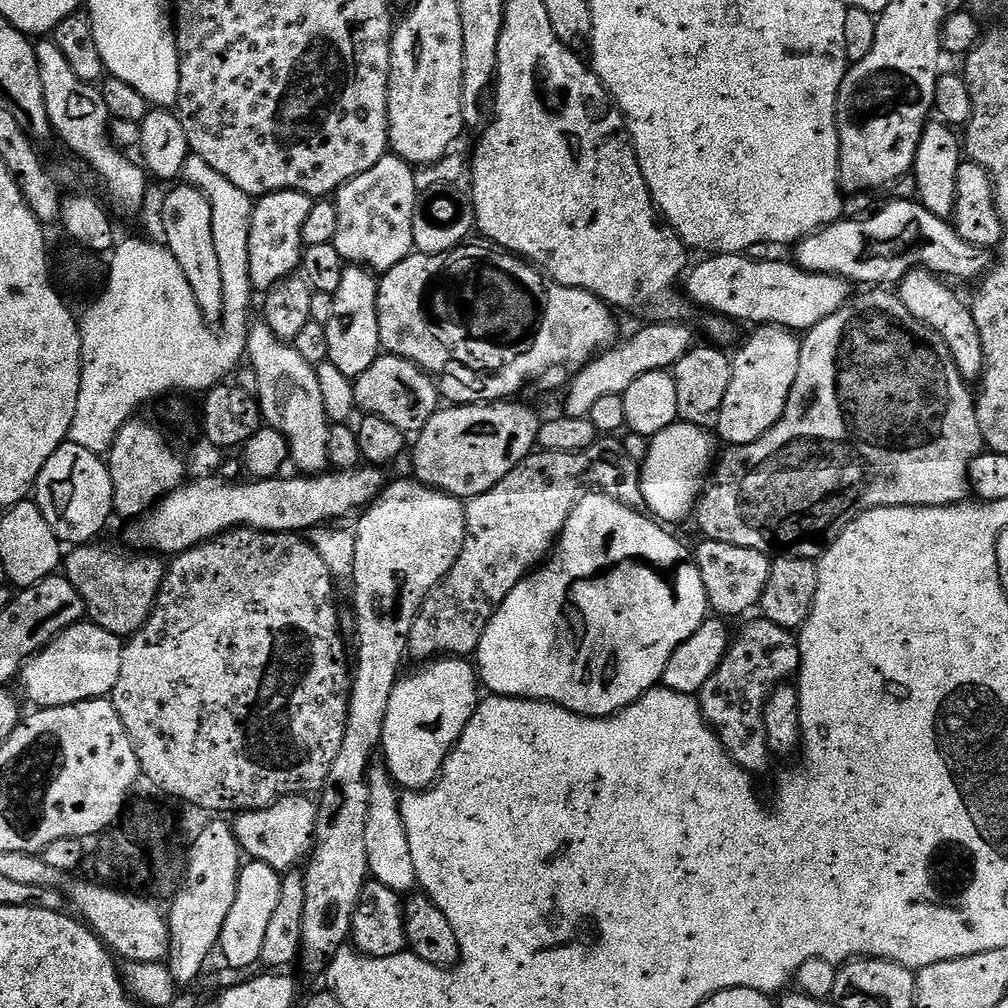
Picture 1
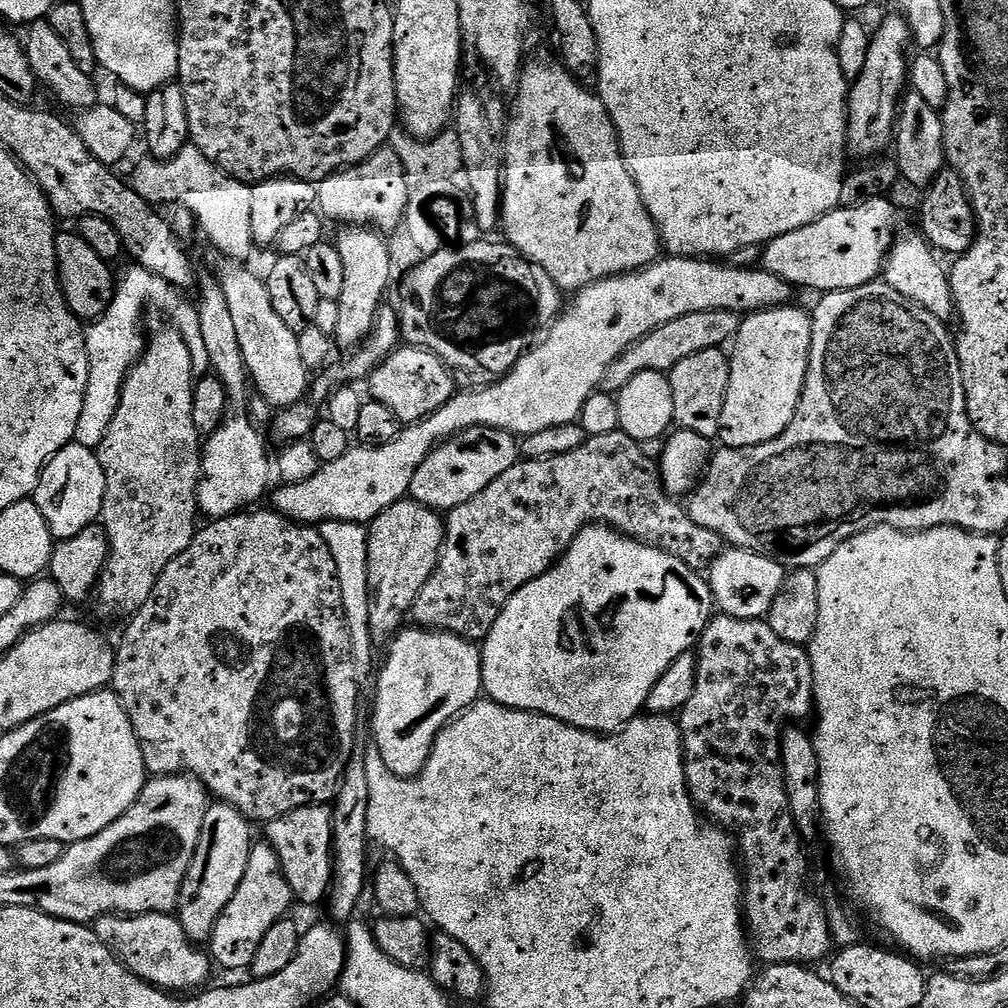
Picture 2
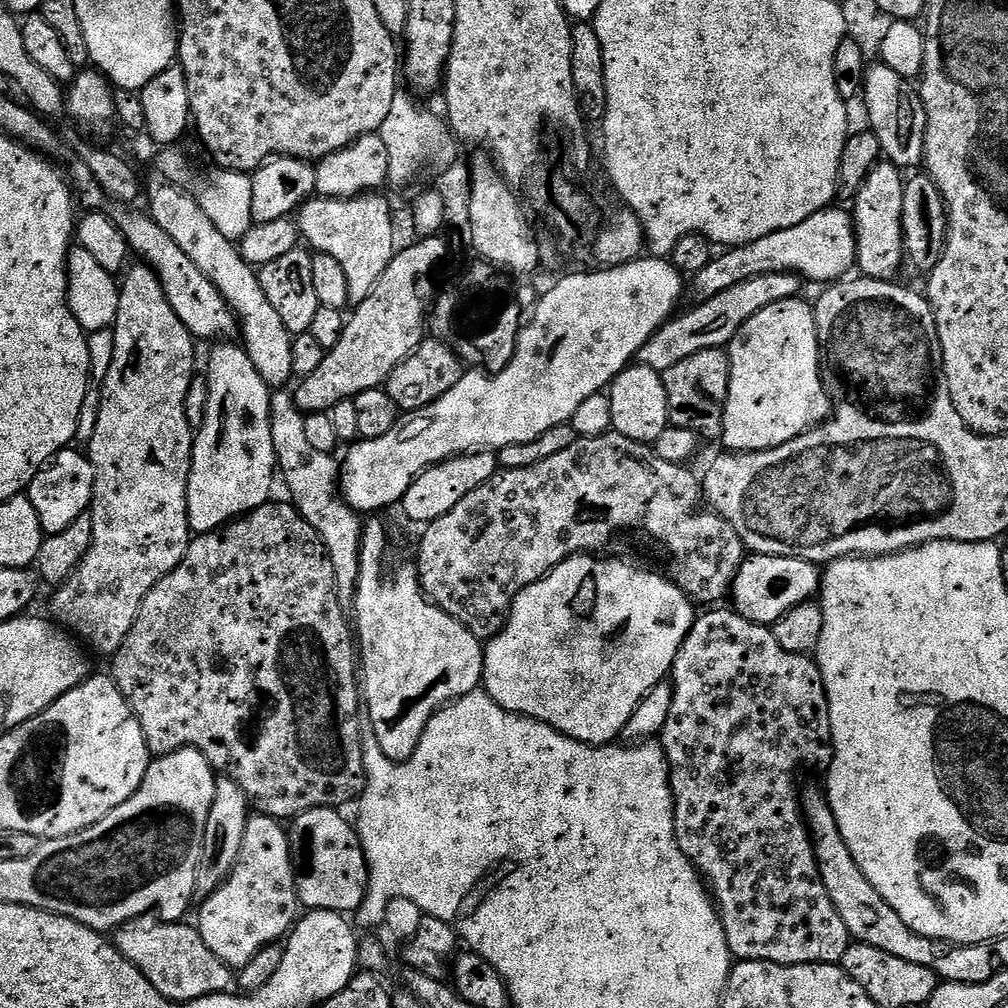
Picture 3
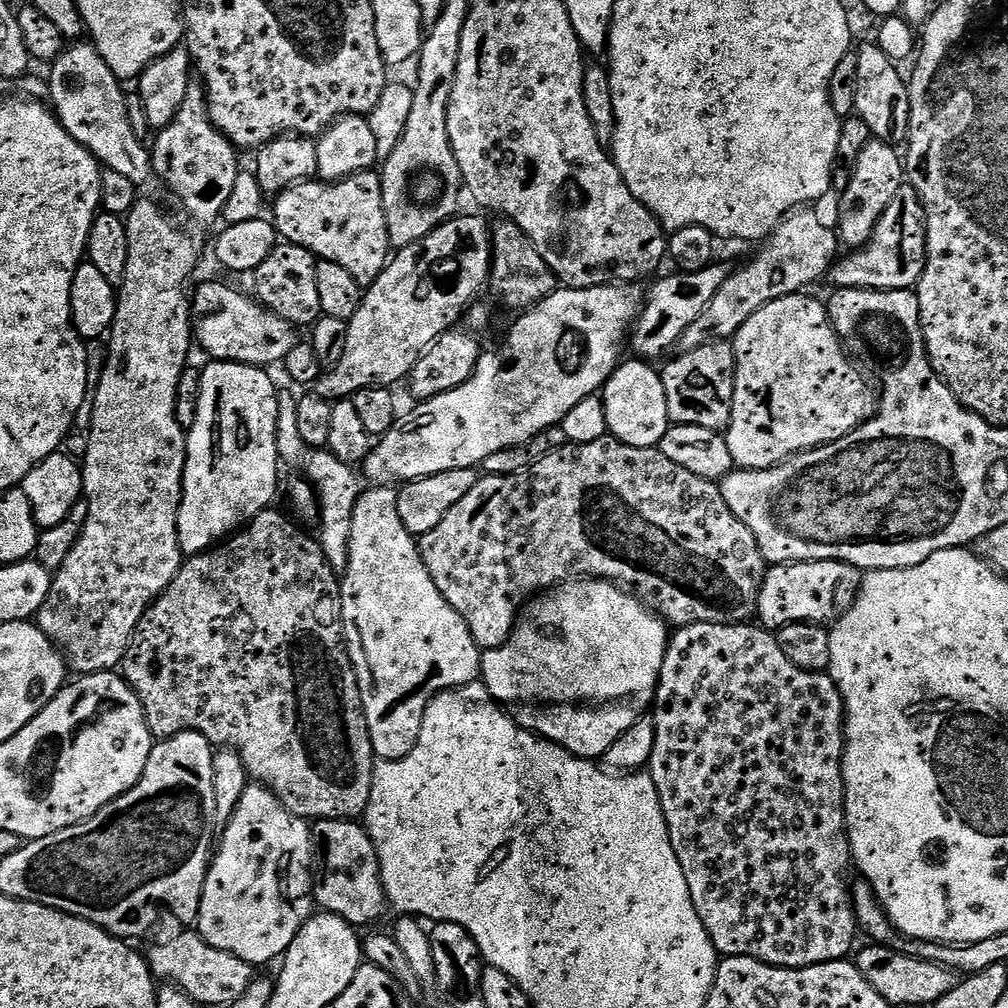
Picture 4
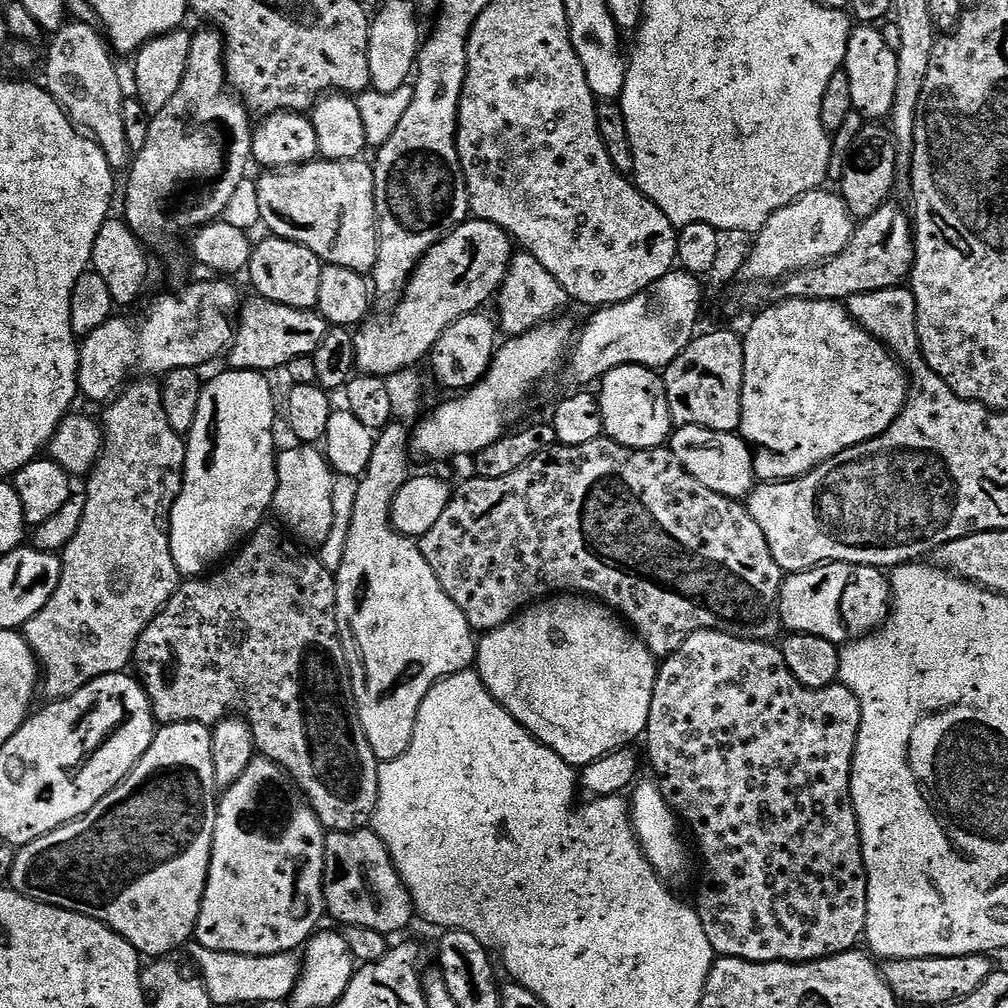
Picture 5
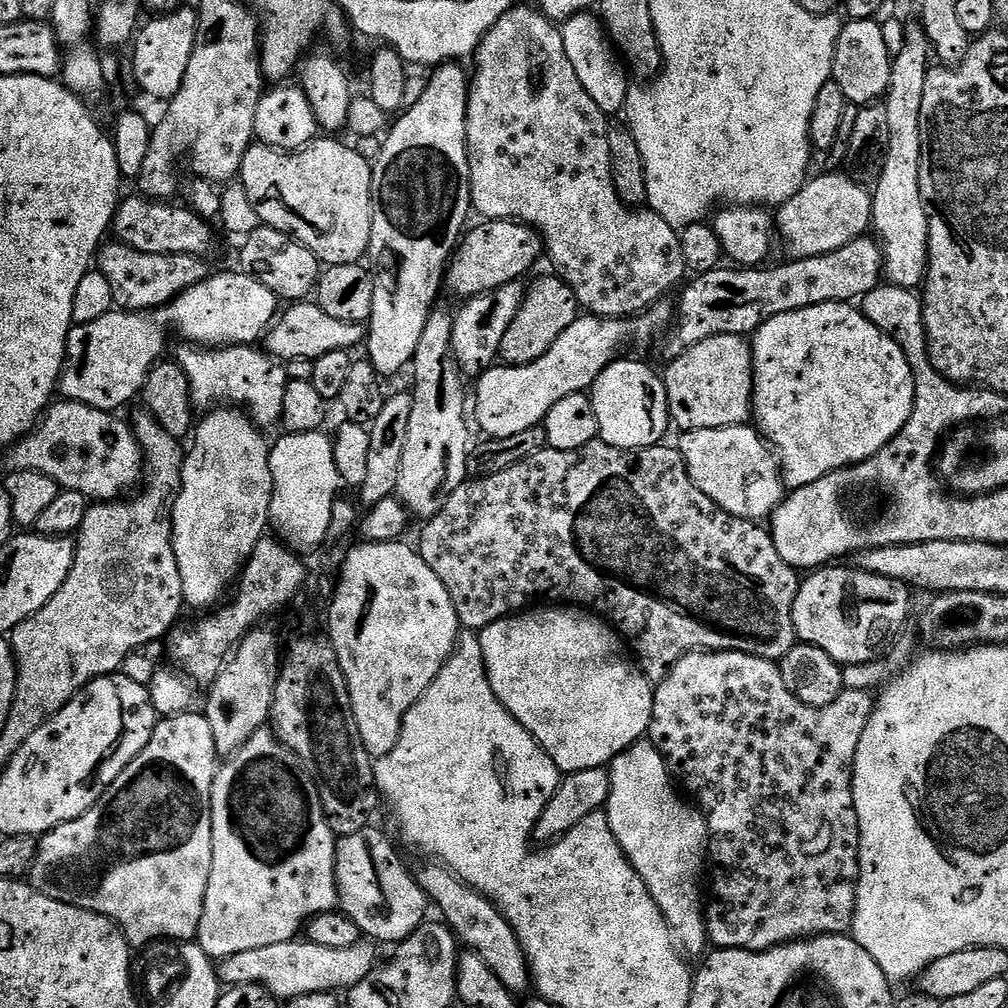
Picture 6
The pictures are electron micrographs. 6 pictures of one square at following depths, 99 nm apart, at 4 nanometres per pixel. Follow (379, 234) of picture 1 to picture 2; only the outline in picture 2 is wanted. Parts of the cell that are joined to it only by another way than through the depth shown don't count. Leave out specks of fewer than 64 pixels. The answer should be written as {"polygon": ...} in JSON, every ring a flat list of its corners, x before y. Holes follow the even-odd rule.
{"polygon":[[391,146,379,148,374,154,370,154,362,163,352,168,341,168,324,180,316,184,316,208,325,221,337,220,340,226,367,226,381,233,389,234,396,227,398,229,404,223,404,213,407,210,410,183,407,174,404,173,402,162,398,154]]}

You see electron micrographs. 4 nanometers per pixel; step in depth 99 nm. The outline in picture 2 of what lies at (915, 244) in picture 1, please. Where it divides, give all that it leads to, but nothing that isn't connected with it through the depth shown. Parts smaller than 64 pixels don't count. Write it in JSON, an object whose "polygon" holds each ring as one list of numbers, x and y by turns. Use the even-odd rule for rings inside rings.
{"polygon":[[881,198,867,200,866,203,853,208,839,207,822,218,810,222,810,226,802,226,802,230,790,230,790,234,782,234,774,238,769,244,763,245,763,271,774,274,779,280,784,280,797,289,813,288,816,294,854,290,858,286,873,283,881,275,884,262,888,259,888,250,892,247,898,232,896,208,890,201,891,199]]}

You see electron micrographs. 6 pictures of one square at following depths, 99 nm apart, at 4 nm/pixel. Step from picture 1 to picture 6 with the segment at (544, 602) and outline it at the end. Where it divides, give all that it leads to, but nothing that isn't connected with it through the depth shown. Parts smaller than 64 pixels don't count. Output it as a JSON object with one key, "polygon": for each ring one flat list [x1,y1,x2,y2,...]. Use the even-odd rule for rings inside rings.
{"polygon":[[536,606,479,629,478,635,488,684,498,702,540,743,561,773,611,765,615,756,647,737,653,685,626,655,613,625,599,615,579,606]]}

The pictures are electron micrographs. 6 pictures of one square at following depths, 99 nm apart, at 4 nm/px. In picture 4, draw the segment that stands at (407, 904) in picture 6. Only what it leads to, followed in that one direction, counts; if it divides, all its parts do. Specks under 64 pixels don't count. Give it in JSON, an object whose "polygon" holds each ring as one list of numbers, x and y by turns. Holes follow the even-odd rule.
{"polygon":[[318,820,311,829,315,903,353,926,374,923,384,908,386,912,386,901,372,839,359,823,351,820]]}

